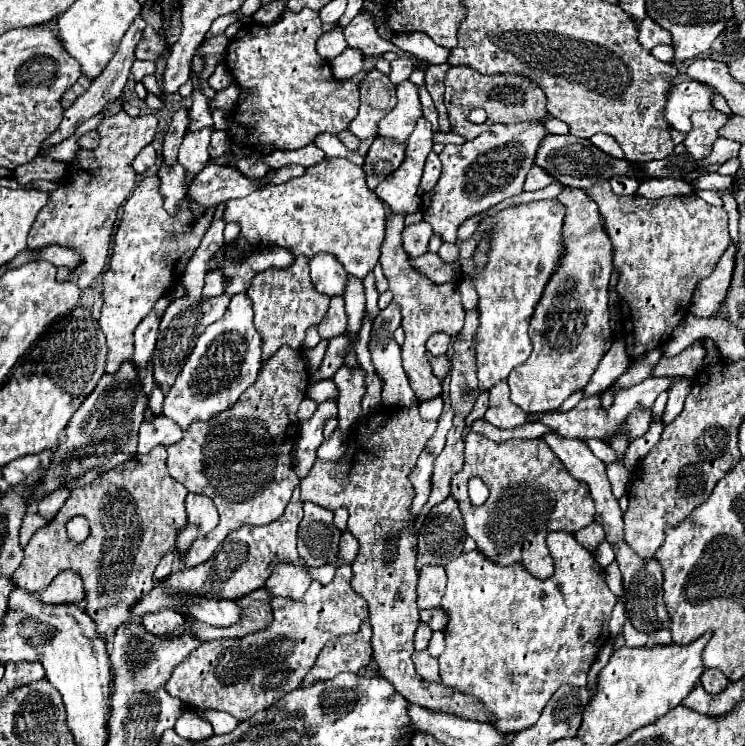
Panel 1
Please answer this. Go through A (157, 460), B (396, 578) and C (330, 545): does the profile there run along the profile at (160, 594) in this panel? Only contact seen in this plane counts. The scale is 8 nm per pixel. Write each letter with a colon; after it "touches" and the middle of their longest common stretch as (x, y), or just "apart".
A: touches (138, 599)
B: touches (300, 495)
C: touches (297, 548)

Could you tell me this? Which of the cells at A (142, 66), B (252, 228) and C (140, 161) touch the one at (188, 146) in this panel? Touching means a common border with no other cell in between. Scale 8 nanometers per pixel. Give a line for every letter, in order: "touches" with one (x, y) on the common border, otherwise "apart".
A: apart
B: apart
C: apart

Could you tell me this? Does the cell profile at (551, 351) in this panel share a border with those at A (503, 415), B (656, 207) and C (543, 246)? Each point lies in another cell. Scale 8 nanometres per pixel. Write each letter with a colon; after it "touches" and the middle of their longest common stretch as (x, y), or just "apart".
A: touches (516, 403)
B: touches (603, 226)
C: touches (544, 287)

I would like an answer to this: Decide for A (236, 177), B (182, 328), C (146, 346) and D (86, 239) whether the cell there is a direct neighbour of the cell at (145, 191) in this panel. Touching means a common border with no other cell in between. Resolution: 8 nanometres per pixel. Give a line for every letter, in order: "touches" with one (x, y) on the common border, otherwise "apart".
A: touches (198, 203)
B: touches (203, 234)
C: touches (133, 334)
D: touches (114, 229)

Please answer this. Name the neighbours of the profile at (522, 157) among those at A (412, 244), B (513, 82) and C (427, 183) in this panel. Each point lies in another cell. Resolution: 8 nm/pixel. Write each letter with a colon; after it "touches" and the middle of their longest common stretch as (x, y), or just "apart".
A: touches (429, 223)
B: touches (505, 123)
C: touches (440, 171)

